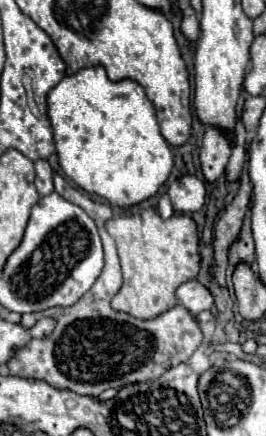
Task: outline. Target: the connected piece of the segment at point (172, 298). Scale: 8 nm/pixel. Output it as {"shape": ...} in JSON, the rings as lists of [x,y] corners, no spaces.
{"shape":[[[148,208],[132,216],[108,220],[106,230],[116,242],[124,274],[124,284],[112,300],[112,308],[142,320],[156,318],[174,308],[178,304],[178,286],[196,278],[202,264],[194,220],[184,214],[174,214],[170,220],[162,220]]]}

